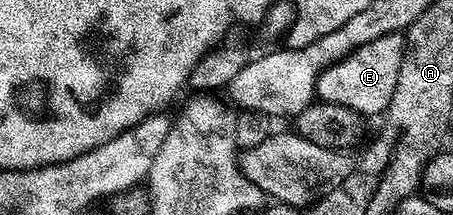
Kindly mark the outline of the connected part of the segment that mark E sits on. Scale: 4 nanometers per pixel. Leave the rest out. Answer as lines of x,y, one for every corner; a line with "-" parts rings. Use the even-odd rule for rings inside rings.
395,32
374,38
374,42
366,42
366,46
361,48
353,48
347,56
327,65
316,77
315,95
323,103
346,106
361,117
379,117
387,111
388,104
394,98
394,86
398,86
398,70
402,70
405,43
405,37

